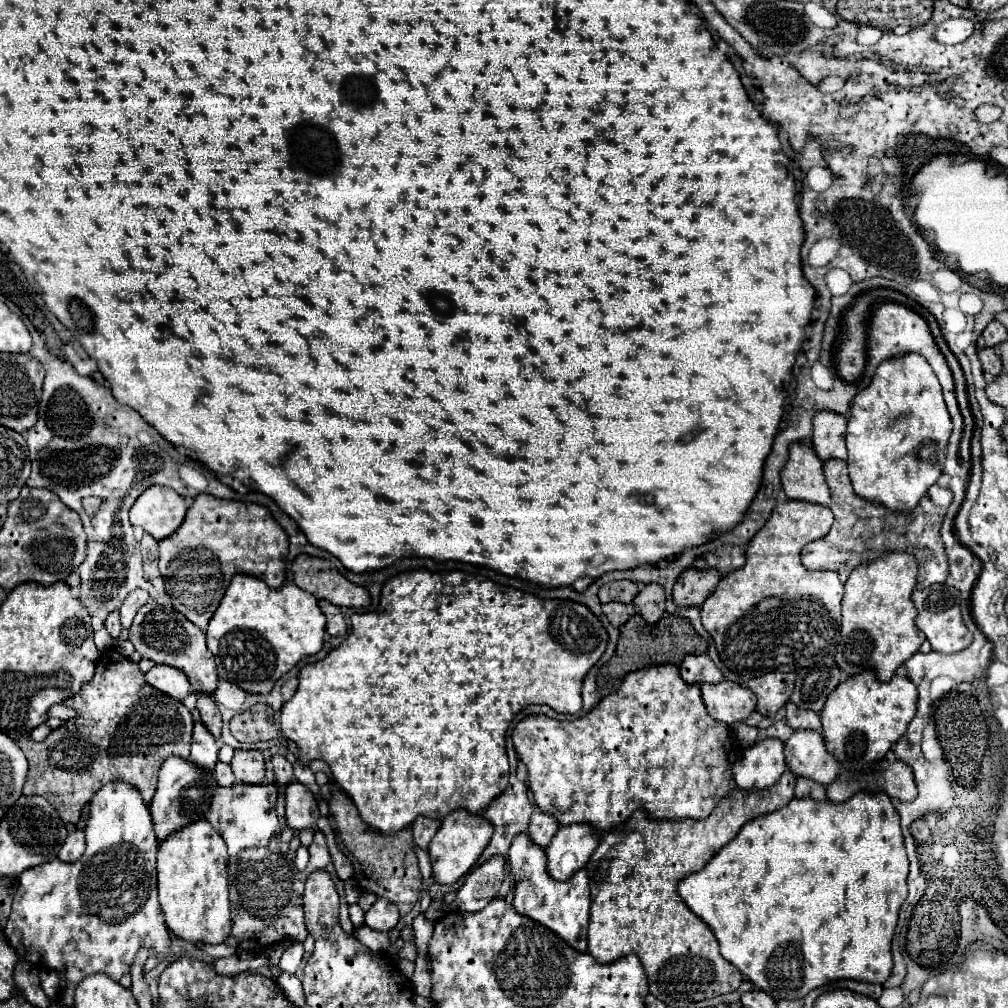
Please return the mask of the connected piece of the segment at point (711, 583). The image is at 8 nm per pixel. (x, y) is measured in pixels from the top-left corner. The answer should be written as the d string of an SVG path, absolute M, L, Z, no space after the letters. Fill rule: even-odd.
M690 568L680 574L680 580L674 584L672 600L676 606L696 606L700 608L704 600L714 592L720 582L716 570L696 570Z

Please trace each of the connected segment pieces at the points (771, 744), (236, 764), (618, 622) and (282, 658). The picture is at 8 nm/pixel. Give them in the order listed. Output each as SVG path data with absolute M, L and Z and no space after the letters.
M762 740L748 748L740 760L734 764L734 780L742 790L764 790L776 784L786 770L784 744L780 740Z
M238 750L230 762L236 782L264 784L264 758L260 750Z
M604 604L602 612L604 612L604 616L610 620L610 624L614 628L620 628L630 616L636 614L632 604Z
M236 574L208 624L206 646L216 658L222 680L250 694L268 694L276 680L290 672L304 656L322 650L324 634L326 616L320 612L314 596L308 596L296 584L272 590L254 576Z

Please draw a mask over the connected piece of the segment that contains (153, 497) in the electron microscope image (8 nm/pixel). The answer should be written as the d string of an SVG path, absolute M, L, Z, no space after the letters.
M166 486L148 488L130 508L130 524L144 528L156 540L170 536L186 516L184 498Z

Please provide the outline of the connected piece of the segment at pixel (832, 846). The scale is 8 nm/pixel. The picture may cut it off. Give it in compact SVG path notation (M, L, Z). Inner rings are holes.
M856 794L852 800L844 804L830 804L830 802L816 802L810 798L794 798L786 808L780 808L776 814L768 814L762 818L756 818L748 822L738 836L724 846L700 872L690 874L678 884L678 894L688 904L688 908L702 918L710 930L714 932L716 940L720 942L720 954L736 966L746 980L756 984L758 990L768 992L772 998L780 1000L798 1000L804 998L810 990L822 988L824 982L836 982L836 980L858 980L858 982L870 982L870 984L882 984L888 980L892 972L892 936L898 922L898 912L908 896L906 888L908 878L908 858L904 848L904 838L900 832L900 816L896 816L894 806L888 796L884 794Z

